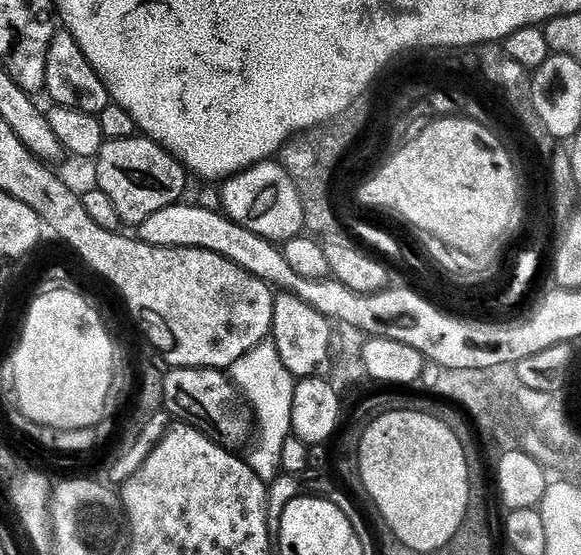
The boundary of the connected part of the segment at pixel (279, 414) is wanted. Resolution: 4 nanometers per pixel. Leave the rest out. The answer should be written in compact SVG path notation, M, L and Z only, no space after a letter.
M271 341L255 345L255 349L251 349L246 355L239 357L239 361L233 363L231 378L233 384L253 406L255 431L259 436L255 447L270 453L281 451L283 441L287 441L293 435L293 406L298 380L294 379L287 365L283 365L283 357L279 357L279 349L275 349Z

